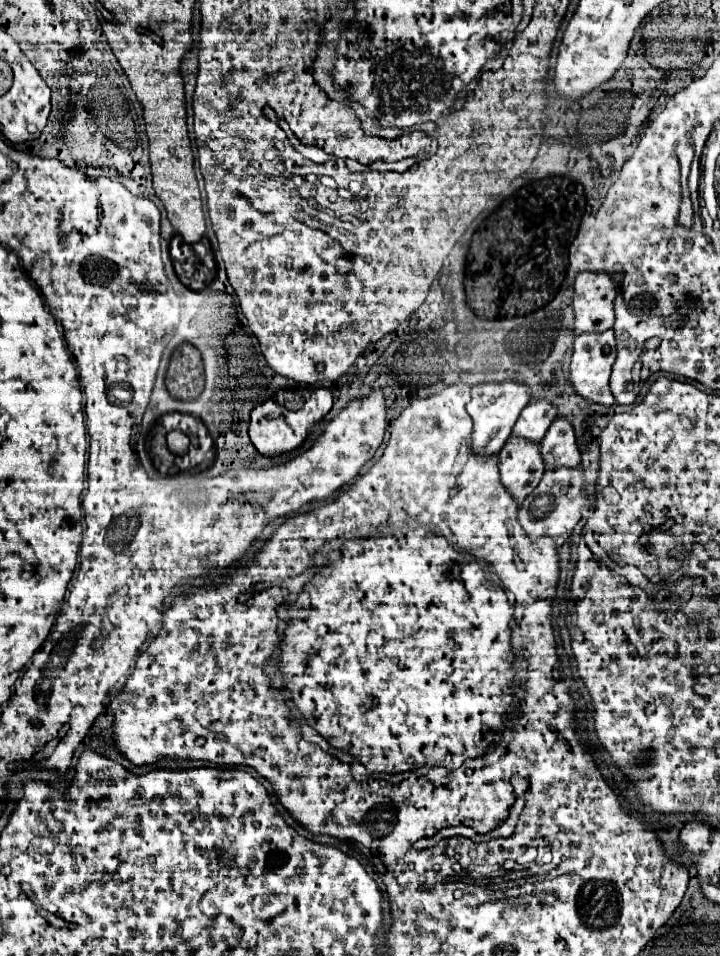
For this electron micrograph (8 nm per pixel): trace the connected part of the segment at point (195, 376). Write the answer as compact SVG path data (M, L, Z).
M183 342L175 348L167 368L165 384L169 394L179 400L193 400L203 392L203 360L193 344Z

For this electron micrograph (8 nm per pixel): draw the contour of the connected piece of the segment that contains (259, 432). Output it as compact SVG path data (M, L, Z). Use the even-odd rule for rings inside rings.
M303 388L303 404L299 410L289 410L285 402L285 392L277 392L271 400L265 400L263 404L255 406L251 410L251 422L249 422L249 438L253 446L261 454L283 454L289 450L295 450L305 438L309 428L319 422L333 406L333 394L327 388Z

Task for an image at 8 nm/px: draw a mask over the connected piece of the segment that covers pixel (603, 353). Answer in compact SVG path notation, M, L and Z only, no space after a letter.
M607 330L603 334L583 334L583 336L575 338L575 350L573 350L573 358L571 358L569 378L579 396L583 396L585 400L603 404L603 406L615 404L613 392L609 388L609 376L611 376L611 368L615 362L615 354L617 354L617 346L615 346L613 330Z

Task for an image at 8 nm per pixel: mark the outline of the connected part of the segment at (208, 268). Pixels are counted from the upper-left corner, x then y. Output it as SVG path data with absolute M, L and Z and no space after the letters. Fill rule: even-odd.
M175 234L169 250L171 250L171 260L177 272L177 278L187 288L201 290L213 280L217 264L213 262L215 256L207 238L195 244L187 244L179 234Z

